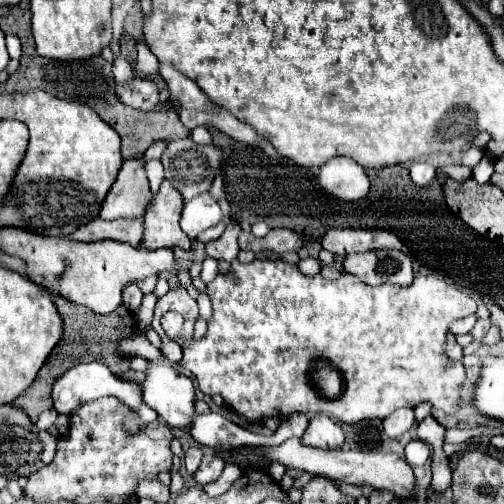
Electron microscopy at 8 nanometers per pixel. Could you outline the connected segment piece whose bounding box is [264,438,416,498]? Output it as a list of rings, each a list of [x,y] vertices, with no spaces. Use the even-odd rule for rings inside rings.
[[[288,438],[280,446],[264,448],[264,456],[268,460],[280,462],[286,468],[298,468],[306,470],[314,476],[326,476],[336,482],[344,484],[358,484],[358,486],[372,486],[376,490],[388,490],[396,494],[398,498],[412,498],[416,496],[416,478],[412,474],[412,468],[406,460],[402,460],[396,454],[390,452],[344,452],[344,450],[320,450],[304,446],[298,438]]]

